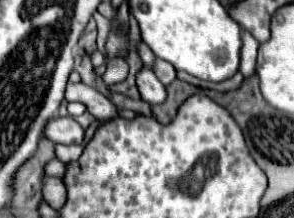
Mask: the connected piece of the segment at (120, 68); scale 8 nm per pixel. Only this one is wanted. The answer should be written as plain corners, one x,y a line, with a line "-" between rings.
113,57
109,63
107,63
107,71
103,75
103,81
105,85
113,85
117,81
123,81
127,77
127,63
125,59
121,57

